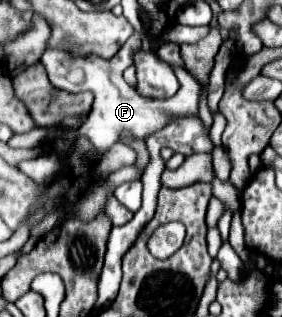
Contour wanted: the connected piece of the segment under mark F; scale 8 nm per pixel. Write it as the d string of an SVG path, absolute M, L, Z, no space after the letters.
M134 32L128 38L128 42L118 50L118 54L114 58L110 58L110 60L102 60L98 56L72 58L68 52L64 52L60 48L48 48L40 58L40 62L46 68L48 80L56 88L66 90L66 92L90 90L94 94L90 118L84 120L84 124L82 124L82 128L78 132L82 136L86 136L98 148L98 152L108 150L112 144L116 144L122 138L122 134L130 134L136 140L146 140L154 132L166 128L176 118L198 116L198 102L202 98L202 86L182 67L172 67L179 80L180 90L168 100L152 100L152 98L138 96L138 92L130 84L126 84L126 80L122 78L122 72L128 66L132 66L134 54L140 48L140 42L142 42L140 34Z

